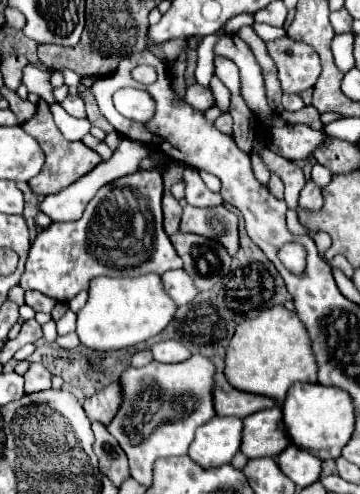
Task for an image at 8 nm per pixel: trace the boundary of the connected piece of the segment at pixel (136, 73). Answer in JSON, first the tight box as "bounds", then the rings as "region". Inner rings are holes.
{"bounds":[132,65,157,85],"region":[[[139,65],[132,71],[132,77],[142,84],[149,85],[156,81],[157,74],[153,68]]]}

